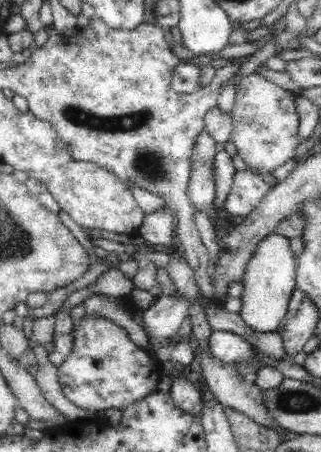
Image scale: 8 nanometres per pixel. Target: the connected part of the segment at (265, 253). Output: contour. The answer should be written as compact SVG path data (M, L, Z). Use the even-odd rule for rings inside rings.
M279 233L267 235L253 251L245 267L245 273L241 277L241 285L243 285L243 293L241 293L239 317L243 319L243 323L257 335L277 333L279 325L287 317L293 291L299 289L297 257L291 249L291 239L285 239L285 235Z

